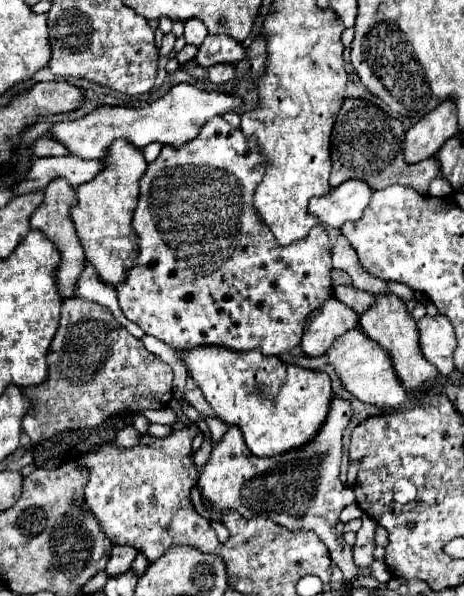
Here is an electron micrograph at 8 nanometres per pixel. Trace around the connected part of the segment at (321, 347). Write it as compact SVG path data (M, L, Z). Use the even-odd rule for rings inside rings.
M336 298L326 300L322 308L310 314L300 348L306 356L322 356L330 350L336 338L358 326L358 314Z

